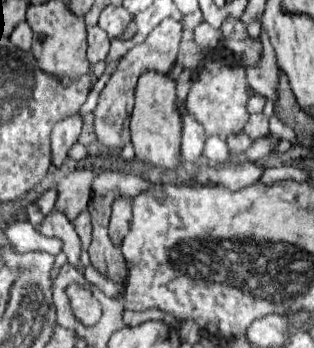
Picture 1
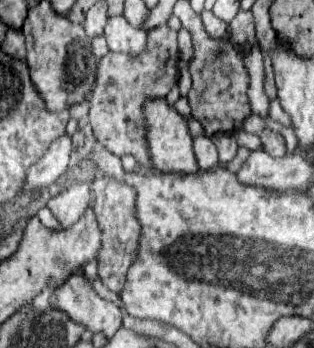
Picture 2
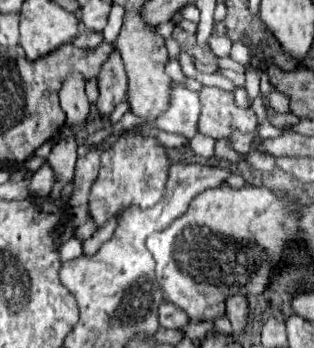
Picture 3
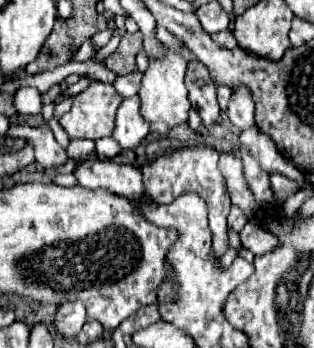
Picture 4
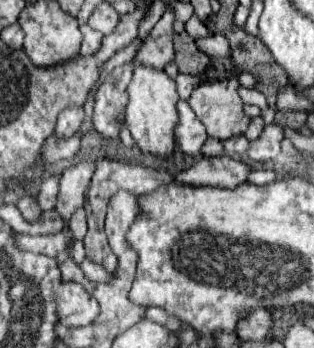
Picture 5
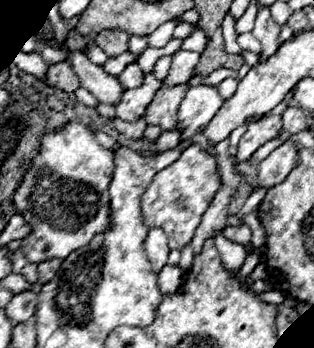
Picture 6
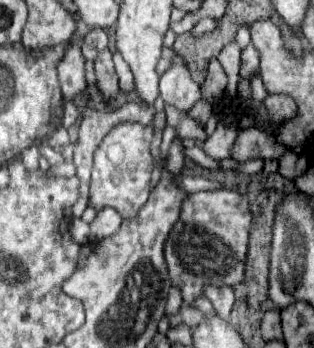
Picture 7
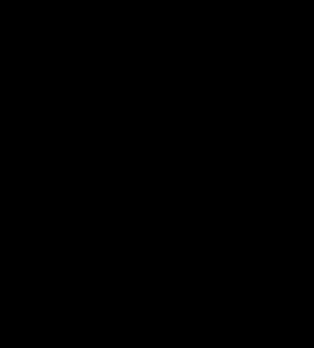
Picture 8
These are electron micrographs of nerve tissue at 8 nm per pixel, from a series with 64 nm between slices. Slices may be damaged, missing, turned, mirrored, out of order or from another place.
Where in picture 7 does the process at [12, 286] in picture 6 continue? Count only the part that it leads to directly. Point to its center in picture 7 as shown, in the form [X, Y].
[182, 334]

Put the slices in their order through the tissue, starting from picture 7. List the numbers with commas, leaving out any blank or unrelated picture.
7, 6, 3, 4, 5, 1, 2

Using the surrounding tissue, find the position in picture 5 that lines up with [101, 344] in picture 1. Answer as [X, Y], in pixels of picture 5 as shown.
[102, 342]

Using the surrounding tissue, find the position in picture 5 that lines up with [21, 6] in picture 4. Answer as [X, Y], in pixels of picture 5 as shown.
[292, 6]

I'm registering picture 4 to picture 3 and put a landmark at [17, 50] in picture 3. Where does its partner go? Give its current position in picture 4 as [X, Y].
[293, 49]

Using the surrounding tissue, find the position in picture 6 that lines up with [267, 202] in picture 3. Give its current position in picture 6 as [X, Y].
[60, 121]

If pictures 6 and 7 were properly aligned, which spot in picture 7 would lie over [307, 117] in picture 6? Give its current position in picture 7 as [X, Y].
[85, 33]

